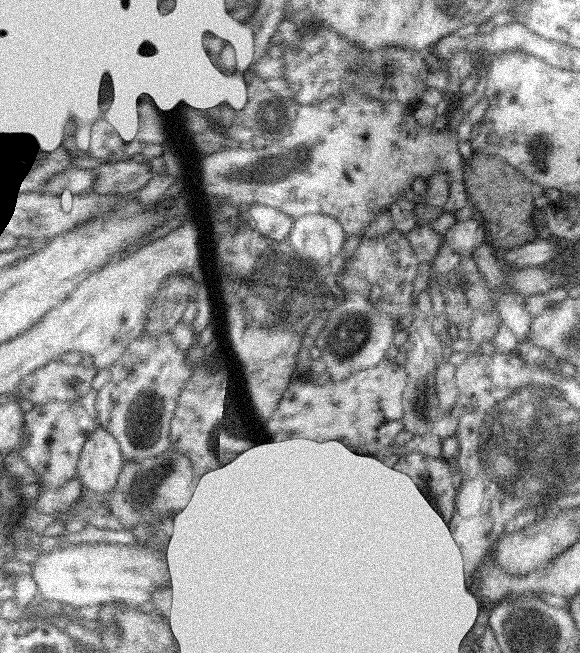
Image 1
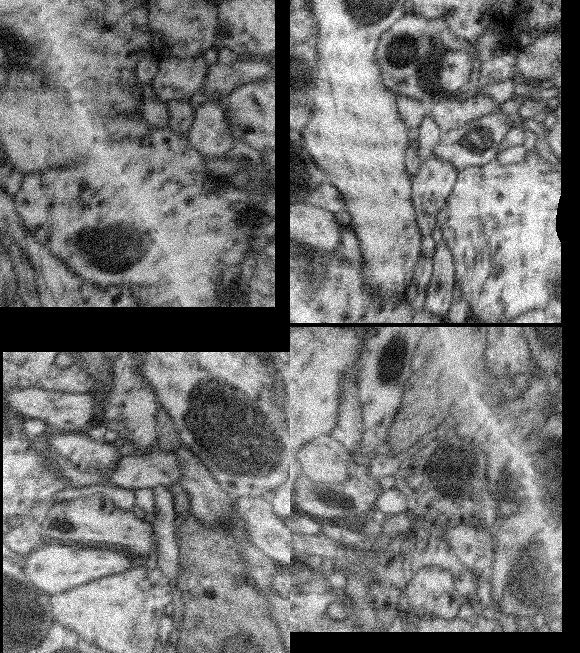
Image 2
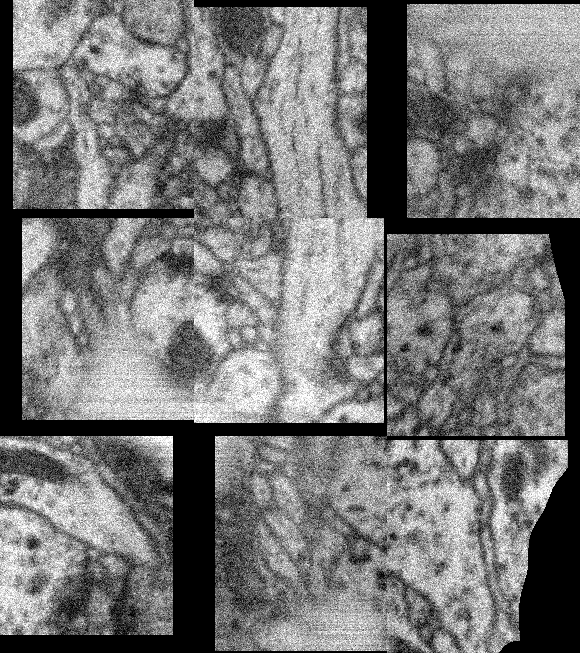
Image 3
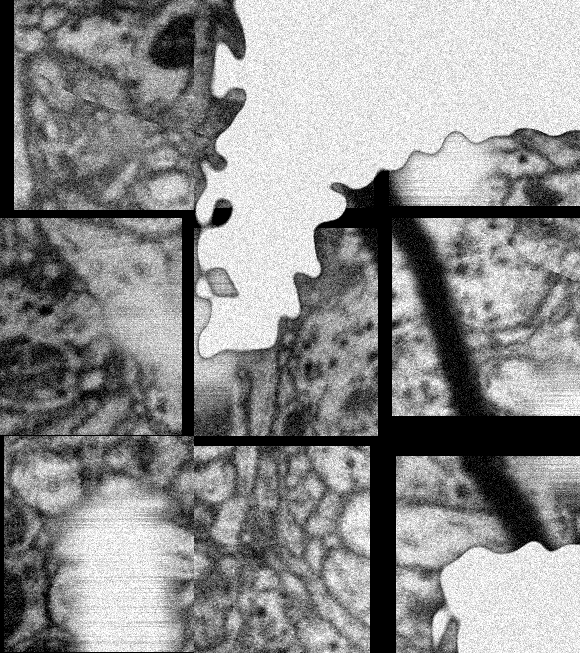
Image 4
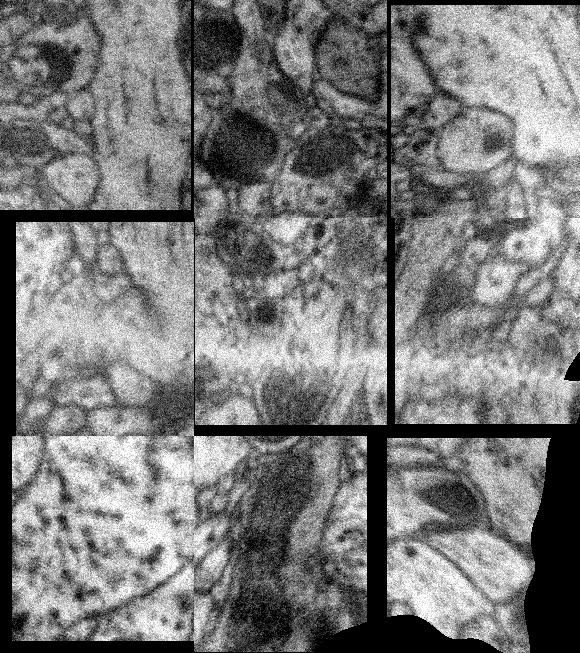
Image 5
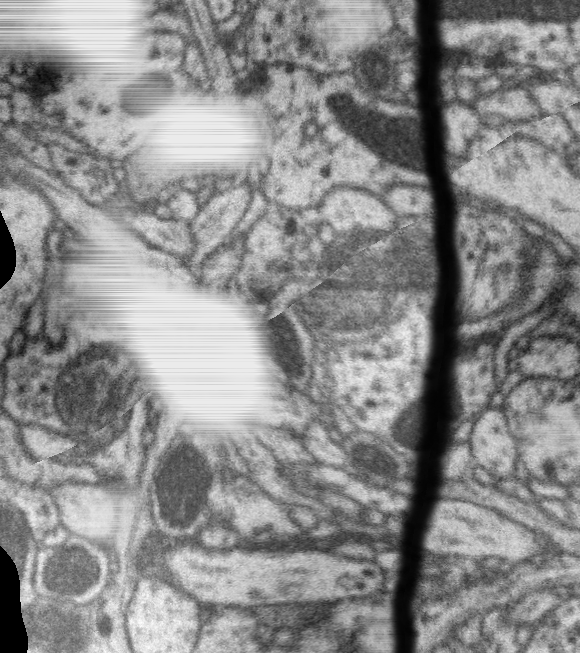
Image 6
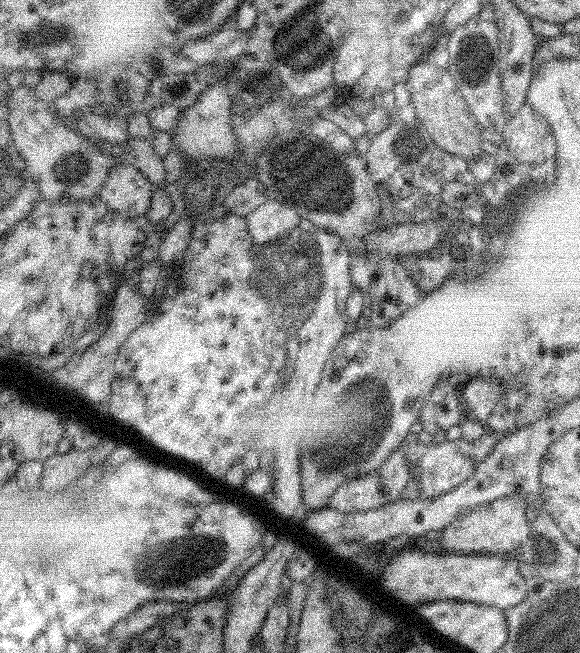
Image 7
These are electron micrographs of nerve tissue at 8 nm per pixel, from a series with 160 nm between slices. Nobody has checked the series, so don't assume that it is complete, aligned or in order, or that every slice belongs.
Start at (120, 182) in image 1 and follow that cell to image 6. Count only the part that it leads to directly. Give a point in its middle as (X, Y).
(516, 104)

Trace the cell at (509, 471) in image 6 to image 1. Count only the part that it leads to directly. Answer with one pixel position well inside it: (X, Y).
(102, 462)

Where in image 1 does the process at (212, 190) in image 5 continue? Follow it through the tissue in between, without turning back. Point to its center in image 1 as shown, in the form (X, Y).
(318, 239)

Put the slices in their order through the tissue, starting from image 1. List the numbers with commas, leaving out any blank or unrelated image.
1, 6, 4, 7, 2, 5, 3

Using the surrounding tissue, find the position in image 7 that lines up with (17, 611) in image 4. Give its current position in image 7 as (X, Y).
(526, 648)

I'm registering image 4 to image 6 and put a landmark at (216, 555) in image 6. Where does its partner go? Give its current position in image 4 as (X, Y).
(174, 535)

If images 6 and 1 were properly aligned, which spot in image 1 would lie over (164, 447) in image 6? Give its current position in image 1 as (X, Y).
(446, 481)

